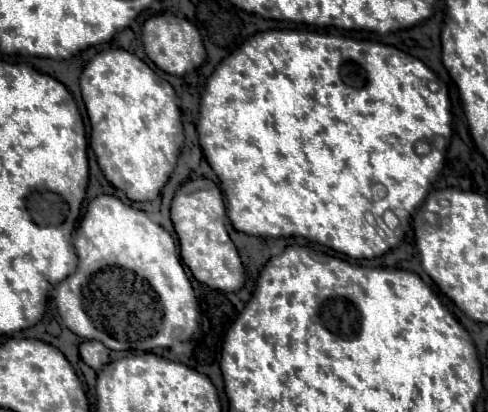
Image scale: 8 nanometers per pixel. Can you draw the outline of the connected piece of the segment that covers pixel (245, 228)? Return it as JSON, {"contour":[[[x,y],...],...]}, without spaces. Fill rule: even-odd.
{"contour":[[[264,31],[248,39],[240,49],[222,59],[206,83],[206,93],[200,101],[200,116],[197,125],[198,139],[208,165],[220,179],[221,191],[225,197],[227,215],[236,231],[256,235],[256,237],[304,237],[308,241],[322,243],[338,253],[344,253],[352,259],[374,259],[394,249],[410,225],[412,213],[422,205],[432,183],[438,179],[444,153],[436,147],[428,155],[416,155],[416,141],[434,143],[436,137],[450,139],[451,112],[447,86],[420,61],[412,55],[398,51],[396,47],[382,45],[369,40],[355,40],[329,33],[310,33],[310,31]],[[344,61],[356,61],[366,69],[368,81],[364,87],[354,89],[344,85],[340,79],[340,67]],[[390,216],[396,216],[400,229],[390,229]]]}

